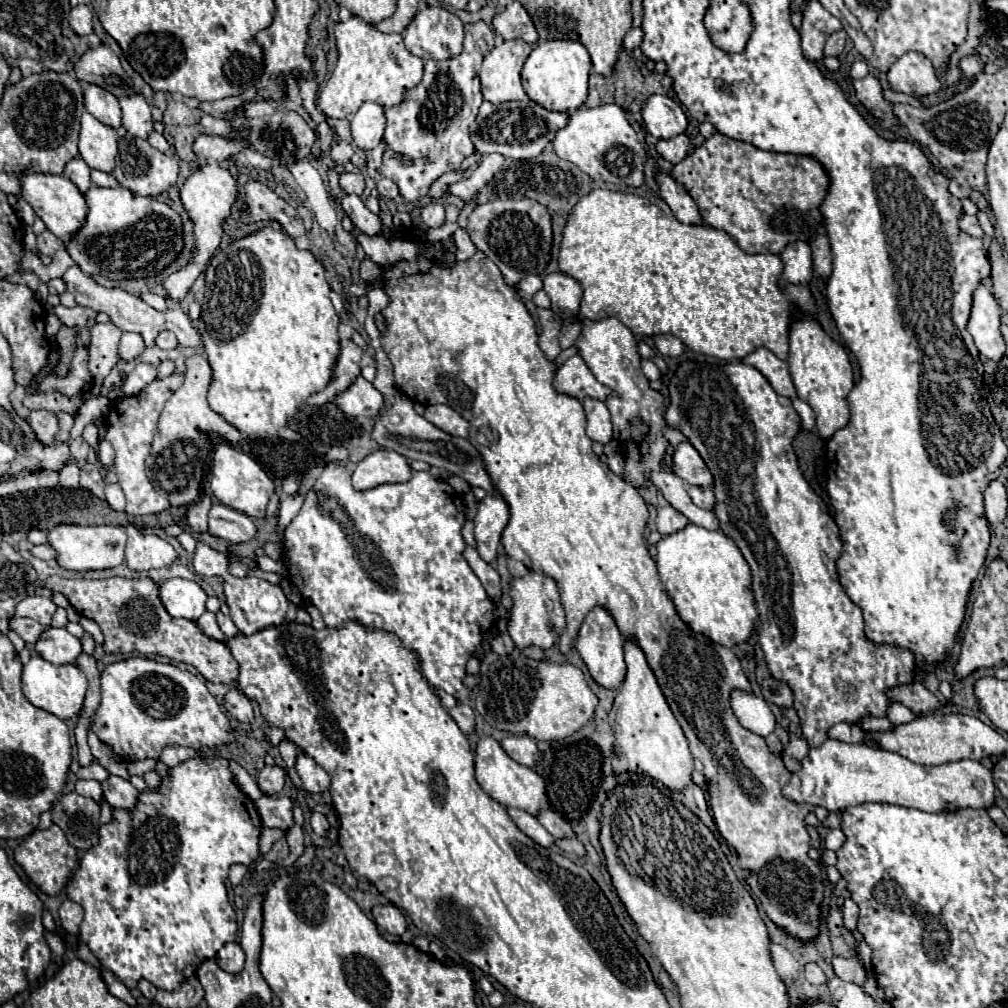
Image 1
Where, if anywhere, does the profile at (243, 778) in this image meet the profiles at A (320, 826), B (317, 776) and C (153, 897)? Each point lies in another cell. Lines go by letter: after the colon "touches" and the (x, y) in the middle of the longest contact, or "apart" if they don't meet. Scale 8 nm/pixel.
A: apart
B: apart
C: touches (238, 785)

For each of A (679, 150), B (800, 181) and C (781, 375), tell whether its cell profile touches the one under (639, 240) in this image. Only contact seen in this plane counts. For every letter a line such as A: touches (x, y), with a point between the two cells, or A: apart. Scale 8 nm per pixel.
A: apart
B: touches (736, 243)
C: touches (767, 349)

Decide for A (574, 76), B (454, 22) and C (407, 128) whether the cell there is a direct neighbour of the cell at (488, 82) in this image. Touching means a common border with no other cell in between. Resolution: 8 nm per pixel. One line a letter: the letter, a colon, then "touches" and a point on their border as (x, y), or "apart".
A: touches (521, 72)
B: apart
C: touches (480, 69)

